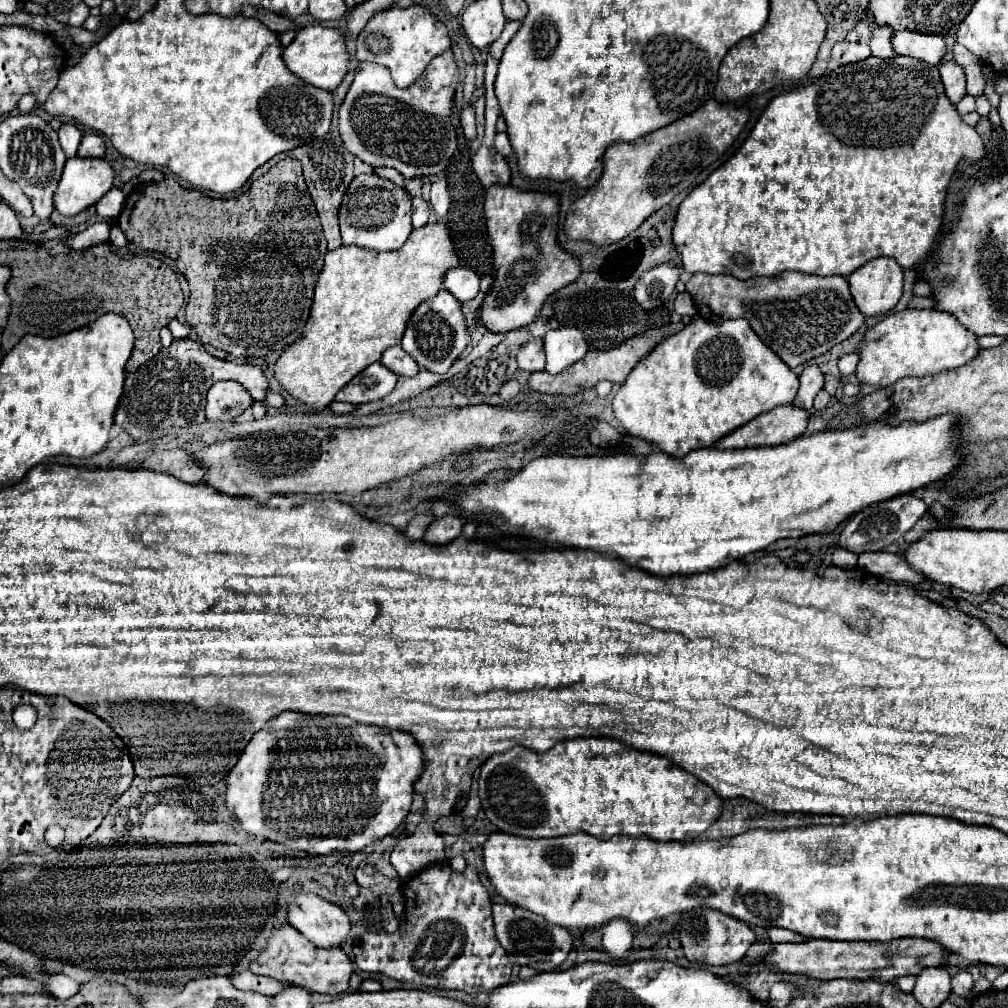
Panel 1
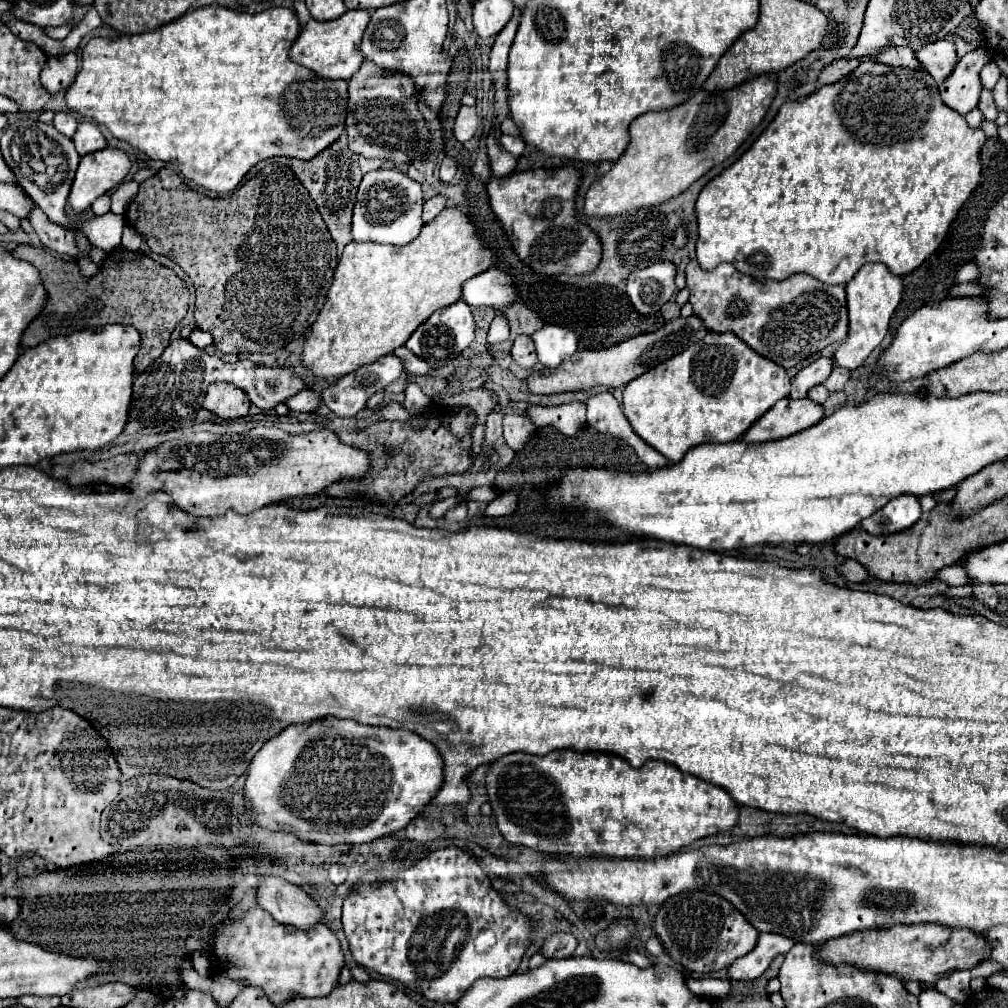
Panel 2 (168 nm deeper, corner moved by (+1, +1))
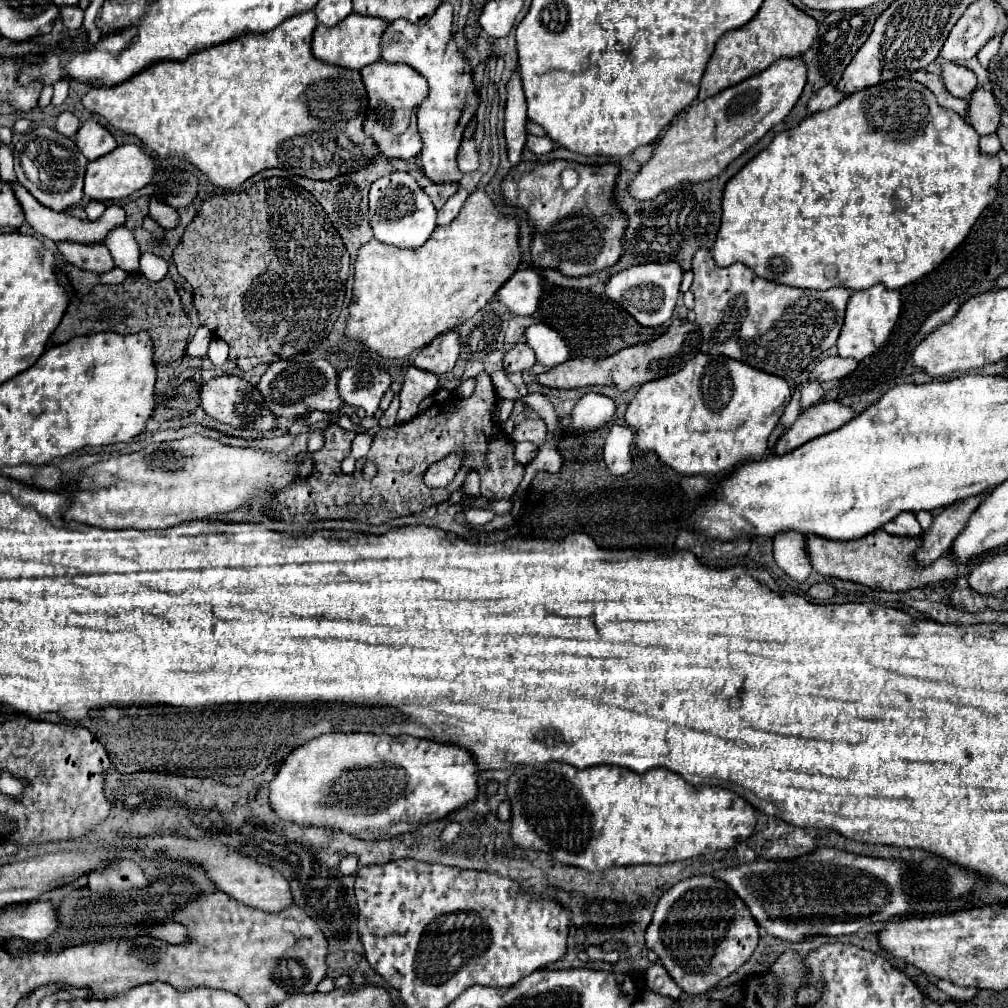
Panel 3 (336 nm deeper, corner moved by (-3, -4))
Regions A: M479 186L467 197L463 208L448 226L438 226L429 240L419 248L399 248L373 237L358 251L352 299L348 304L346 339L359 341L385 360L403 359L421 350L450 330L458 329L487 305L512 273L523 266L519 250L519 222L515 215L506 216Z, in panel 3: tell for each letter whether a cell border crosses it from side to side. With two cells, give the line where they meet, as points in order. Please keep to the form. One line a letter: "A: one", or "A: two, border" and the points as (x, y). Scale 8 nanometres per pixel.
A: one

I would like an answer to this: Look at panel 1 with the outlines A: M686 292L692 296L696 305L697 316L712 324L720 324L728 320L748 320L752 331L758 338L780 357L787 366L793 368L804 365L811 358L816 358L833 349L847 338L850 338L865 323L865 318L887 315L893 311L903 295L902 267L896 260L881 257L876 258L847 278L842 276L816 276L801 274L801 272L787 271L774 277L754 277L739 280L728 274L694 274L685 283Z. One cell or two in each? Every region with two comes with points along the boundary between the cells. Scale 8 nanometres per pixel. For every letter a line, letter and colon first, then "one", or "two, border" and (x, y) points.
A: two, border (847, 278), (851, 298), (865, 317)

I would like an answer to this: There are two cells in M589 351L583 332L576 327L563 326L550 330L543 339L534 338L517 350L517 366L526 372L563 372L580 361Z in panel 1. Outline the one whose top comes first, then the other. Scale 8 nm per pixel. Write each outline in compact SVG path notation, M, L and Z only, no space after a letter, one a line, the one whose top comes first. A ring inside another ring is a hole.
M563 326L550 330L543 337L546 356L545 372L558 374L580 361L589 351L583 332L576 327Z
M534 338L522 344L517 350L516 361L519 370L530 373L545 371L546 356L543 339Z

